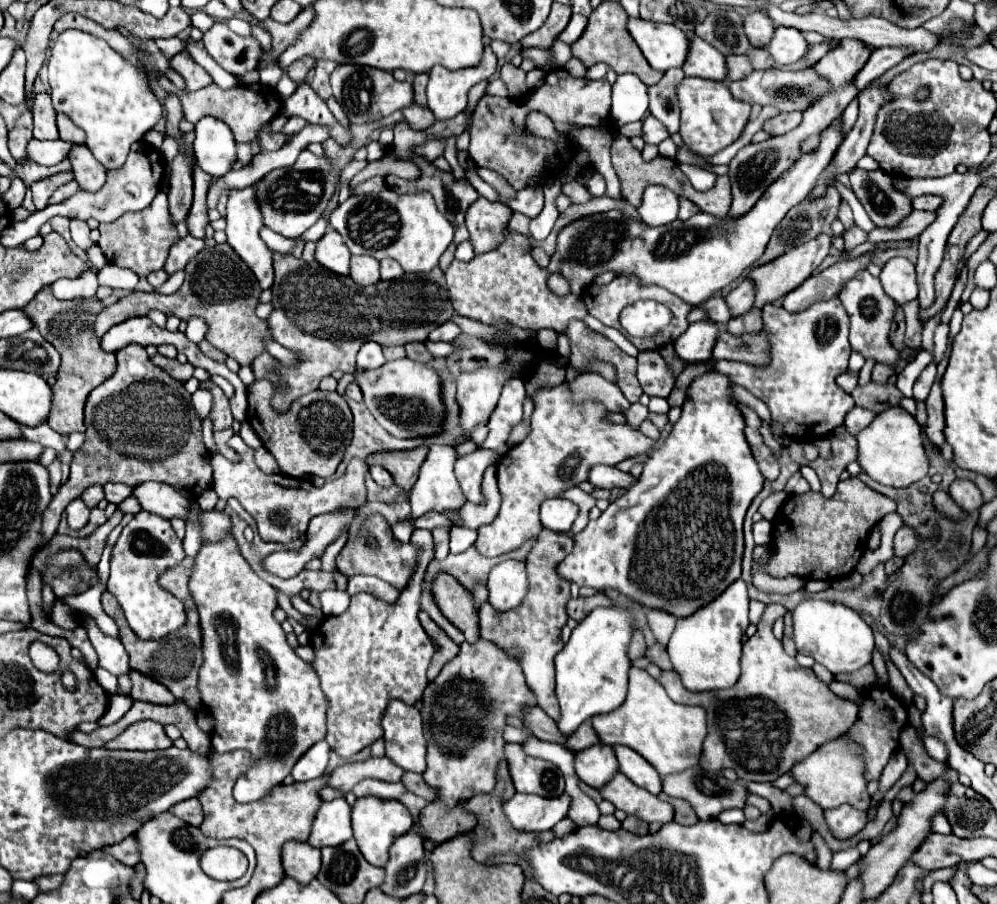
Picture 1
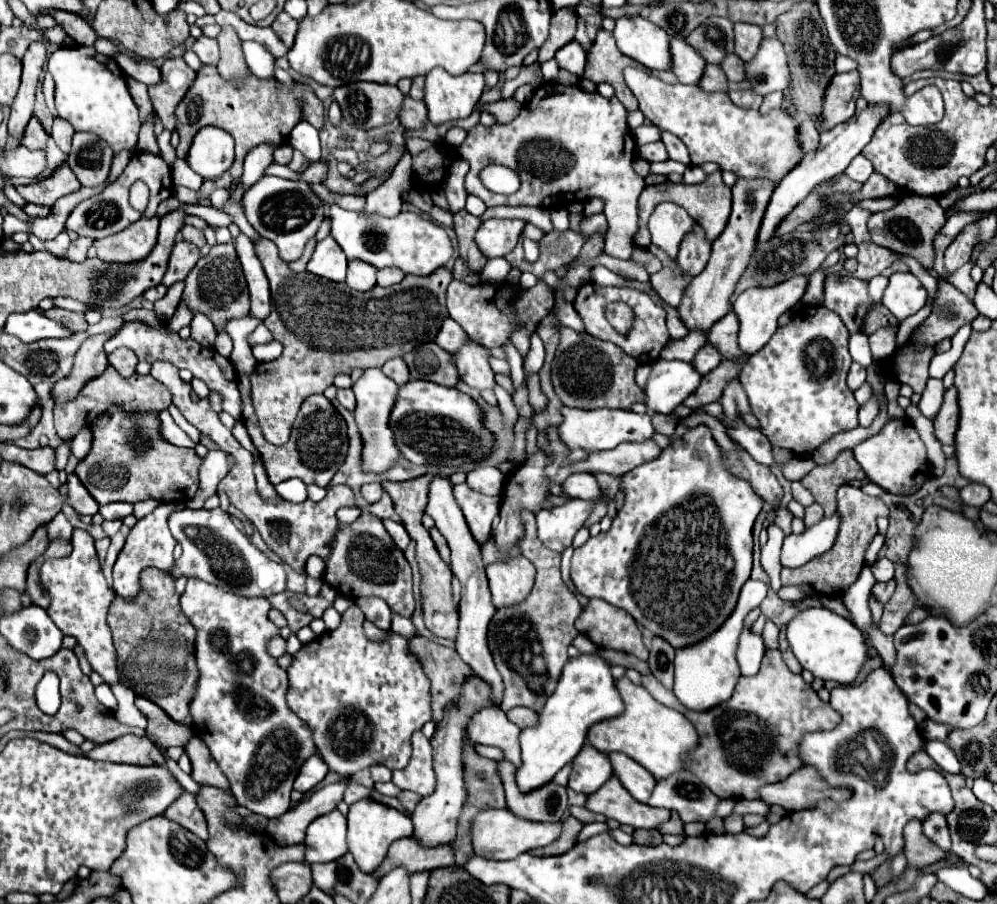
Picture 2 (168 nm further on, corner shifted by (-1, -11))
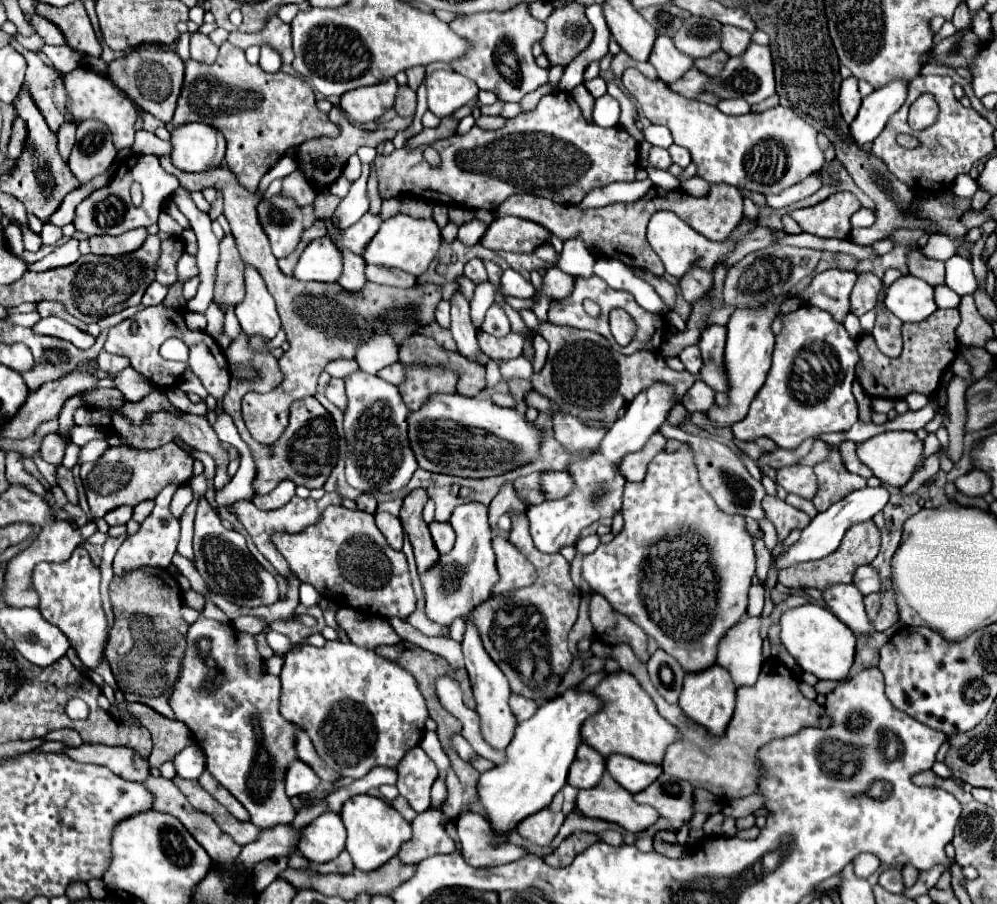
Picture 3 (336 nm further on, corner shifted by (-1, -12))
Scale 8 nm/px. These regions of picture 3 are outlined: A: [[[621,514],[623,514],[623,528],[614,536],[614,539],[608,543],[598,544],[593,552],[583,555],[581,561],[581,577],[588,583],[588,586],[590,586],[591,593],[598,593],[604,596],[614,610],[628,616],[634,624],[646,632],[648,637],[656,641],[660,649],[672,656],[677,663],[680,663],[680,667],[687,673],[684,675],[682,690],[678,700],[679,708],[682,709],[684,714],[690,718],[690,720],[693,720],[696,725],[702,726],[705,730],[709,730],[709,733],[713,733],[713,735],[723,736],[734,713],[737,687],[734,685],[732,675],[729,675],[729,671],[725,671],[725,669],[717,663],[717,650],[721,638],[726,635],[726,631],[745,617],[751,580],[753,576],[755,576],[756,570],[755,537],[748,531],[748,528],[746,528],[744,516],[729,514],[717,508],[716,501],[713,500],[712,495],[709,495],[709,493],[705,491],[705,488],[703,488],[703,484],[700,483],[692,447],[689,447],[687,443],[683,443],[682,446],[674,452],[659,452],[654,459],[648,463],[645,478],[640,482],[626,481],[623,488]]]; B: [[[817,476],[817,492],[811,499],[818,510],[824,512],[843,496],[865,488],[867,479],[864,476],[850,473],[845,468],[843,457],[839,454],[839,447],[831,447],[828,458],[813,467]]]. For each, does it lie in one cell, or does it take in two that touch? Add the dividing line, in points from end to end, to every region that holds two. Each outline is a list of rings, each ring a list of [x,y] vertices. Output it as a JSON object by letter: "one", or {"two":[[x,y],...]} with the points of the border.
{"A":{"two":[[716,663],[700,671],[689,671],[687,673]]},"B":"one"}

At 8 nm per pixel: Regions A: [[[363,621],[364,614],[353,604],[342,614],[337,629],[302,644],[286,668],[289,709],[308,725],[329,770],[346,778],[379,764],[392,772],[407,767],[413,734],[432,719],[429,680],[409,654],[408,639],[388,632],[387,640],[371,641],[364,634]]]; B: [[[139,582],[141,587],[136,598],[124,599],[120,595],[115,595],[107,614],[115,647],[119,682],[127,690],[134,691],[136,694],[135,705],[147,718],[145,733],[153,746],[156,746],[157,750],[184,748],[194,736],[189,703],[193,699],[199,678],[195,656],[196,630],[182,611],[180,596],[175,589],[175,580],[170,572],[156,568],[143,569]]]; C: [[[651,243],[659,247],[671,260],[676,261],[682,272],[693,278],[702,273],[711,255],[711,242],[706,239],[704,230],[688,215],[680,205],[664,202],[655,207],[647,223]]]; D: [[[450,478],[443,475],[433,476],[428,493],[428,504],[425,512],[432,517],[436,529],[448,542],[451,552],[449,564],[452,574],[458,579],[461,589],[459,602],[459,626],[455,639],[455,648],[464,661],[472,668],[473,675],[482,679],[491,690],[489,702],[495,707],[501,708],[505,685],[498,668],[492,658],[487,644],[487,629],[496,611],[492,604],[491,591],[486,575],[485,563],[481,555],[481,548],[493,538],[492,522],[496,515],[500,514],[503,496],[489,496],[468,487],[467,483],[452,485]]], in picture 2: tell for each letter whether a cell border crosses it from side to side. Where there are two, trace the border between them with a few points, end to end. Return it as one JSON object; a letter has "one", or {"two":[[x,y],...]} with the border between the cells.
{"A":"one","B":{"two":[[137,697],[148,698],[162,709],[169,718],[191,727]]},"C":{"two":[[695,224],[679,245],[676,260]]},"D":{"two":[[453,486],[452,494],[461,510],[467,529],[481,547]]}}

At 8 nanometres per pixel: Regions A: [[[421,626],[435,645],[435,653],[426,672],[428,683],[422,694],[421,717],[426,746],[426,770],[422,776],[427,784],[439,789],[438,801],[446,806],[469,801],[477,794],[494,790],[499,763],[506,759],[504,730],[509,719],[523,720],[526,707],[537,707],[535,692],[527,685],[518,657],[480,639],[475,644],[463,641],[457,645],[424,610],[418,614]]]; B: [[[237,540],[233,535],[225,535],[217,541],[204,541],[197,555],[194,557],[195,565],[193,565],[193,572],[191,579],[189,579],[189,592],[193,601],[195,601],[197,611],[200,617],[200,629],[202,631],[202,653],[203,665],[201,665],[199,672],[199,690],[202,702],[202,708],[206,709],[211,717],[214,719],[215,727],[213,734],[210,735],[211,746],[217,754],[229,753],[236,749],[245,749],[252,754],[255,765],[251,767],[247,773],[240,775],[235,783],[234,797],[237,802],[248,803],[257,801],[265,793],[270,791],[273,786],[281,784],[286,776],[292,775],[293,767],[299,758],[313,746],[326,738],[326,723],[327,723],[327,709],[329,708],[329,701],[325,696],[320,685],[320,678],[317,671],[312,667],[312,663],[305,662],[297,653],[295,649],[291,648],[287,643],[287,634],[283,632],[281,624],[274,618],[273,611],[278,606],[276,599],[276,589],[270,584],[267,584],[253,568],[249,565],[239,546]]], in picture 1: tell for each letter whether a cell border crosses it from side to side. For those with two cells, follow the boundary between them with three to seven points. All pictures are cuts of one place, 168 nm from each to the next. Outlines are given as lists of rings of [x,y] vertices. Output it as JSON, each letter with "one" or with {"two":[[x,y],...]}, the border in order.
{"A":{"two":[[460,645],[455,655],[442,666],[432,680],[428,681]]},"B":"one"}

